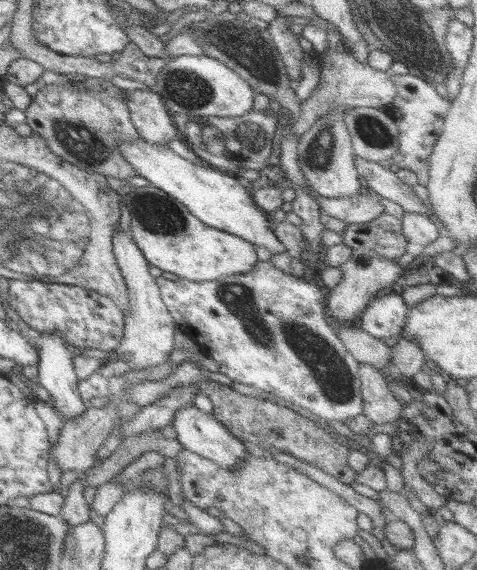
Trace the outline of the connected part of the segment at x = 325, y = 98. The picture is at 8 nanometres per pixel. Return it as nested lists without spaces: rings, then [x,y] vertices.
[[[324,51],[324,62],[320,65],[319,84],[308,100],[299,104],[300,116],[292,121],[293,136],[306,133],[314,120],[320,119],[334,107],[352,108],[374,108],[388,107],[394,99],[394,85],[390,81],[390,76],[382,71],[369,68],[367,64],[361,64],[354,60],[350,54],[342,52]]]

